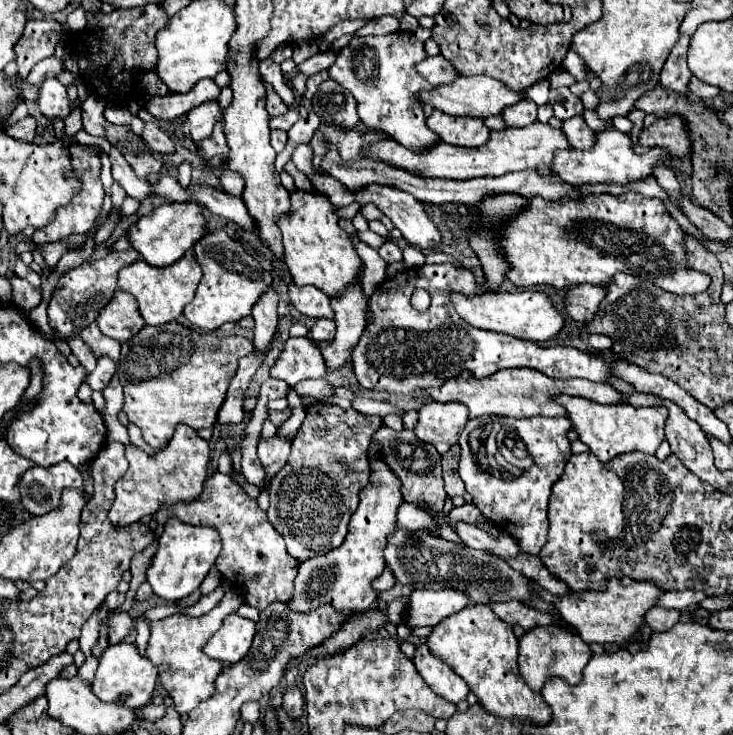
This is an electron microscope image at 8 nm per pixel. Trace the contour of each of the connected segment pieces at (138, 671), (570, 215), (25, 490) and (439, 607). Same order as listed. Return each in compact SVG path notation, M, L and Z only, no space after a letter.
M120 641L116 645L110 645L102 659L100 659L100 665L98 665L98 671L96 671L96 679L92 683L92 689L94 693L102 699L102 701L116 701L120 695L128 695L126 699L126 705L130 705L132 709L140 709L144 707L146 703L150 703L152 699L152 693L154 693L154 687L156 687L156 681L158 681L158 673L162 669L158 665L154 665L148 657L142 657L138 653L138 647L136 643L126 643L126 641Z
M628 191L622 195L586 195L578 201L560 199L546 201L542 197L532 197L530 207L506 223L502 231L502 249L510 263L508 279L516 287L532 287L532 285L552 285L556 289L568 289L582 283L608 287L614 283L614 275L628 273L640 279L654 283L656 287L672 293L704 293L710 287L710 275L688 267L686 249L684 249L686 233L676 223L676 219L668 213L666 205L660 199L648 199L640 193Z
M52 465L50 469L46 467L32 467L24 473L20 481L20 493L22 493L22 505L30 515L46 515L50 509L56 509L60 503L60 495L64 489L84 489L84 479L74 465Z
M442 589L442 591L414 591L410 597L410 617L406 617L406 623L410 627L422 627L422 625L438 625L442 619L462 611L468 607L466 593L458 589Z

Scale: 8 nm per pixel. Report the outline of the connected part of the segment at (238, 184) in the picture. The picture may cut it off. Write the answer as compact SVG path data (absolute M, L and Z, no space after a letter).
M224 169L222 175L220 175L220 181L226 189L226 193L230 195L236 195L240 197L242 195L242 189L244 189L244 177L238 173L238 171L232 171L232 169Z

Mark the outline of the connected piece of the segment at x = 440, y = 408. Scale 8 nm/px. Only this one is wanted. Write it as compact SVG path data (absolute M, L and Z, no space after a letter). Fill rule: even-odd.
M428 403L418 411L420 419L414 429L416 437L432 443L444 455L468 423L468 409L462 403Z

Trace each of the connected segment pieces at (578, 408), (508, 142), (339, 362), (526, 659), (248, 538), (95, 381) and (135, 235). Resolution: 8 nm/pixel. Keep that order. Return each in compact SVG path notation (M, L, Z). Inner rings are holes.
M560 397L558 403L562 403L568 411L568 419L572 421L574 429L580 435L580 441L584 441L590 451L598 457L598 461L608 463L610 459L640 451L654 455L664 437L664 425L668 419L668 409L664 405L656 407L632 407L632 405L598 405L594 401L586 401L582 397Z
M536 121L534 125L520 129L510 127L502 131L492 131L490 141L474 149L456 147L450 143L438 143L434 149L416 155L404 145L398 145L398 141L386 139L386 141L378 141L378 145L370 145L370 149L366 149L366 157L372 157L374 161L384 161L392 167L404 169L418 177L422 175L422 177L440 177L440 179L474 179L474 177L502 177L512 171L536 169L538 165L550 167L554 159L554 151L558 149L572 149L562 129L554 129L548 123Z
M354 285L342 301L332 301L336 313L336 337L330 345L318 345L330 371L342 369L350 359L364 327L366 327L366 299L362 285Z
M550 625L550 627L534 627L520 639L518 665L520 665L522 677L528 683L528 687L534 689L536 693L540 693L544 683L550 677L560 677L568 685L578 685L582 669L586 667L590 657L592 657L592 651L590 651L588 643L584 643L576 633Z
M214 473L204 483L202 495L190 503L178 501L176 505L162 507L160 517L168 515L180 517L192 525L210 525L220 533L222 553L218 555L216 567L222 577L244 587L246 603L250 607L262 611L274 601L286 601L292 597L294 577L298 573L298 569L294 569L294 557L286 555L286 545L270 521L266 521L266 513L228 475Z
M106 355L98 357L96 371L94 371L92 375L88 375L88 383L90 383L90 387L92 387L94 391L102 391L102 389L110 383L114 371L116 371L116 363L114 363L110 357L106 357Z
M194 201L164 203L164 205L156 207L152 213L140 217L130 227L128 237L130 237L132 247L142 255L142 259L148 265L168 267L168 265L176 263L178 259L182 259L186 255L186 251L190 251L198 243L198 239L202 239L206 235L206 227L208 227L208 221L202 215L202 209L198 203L194 203Z

